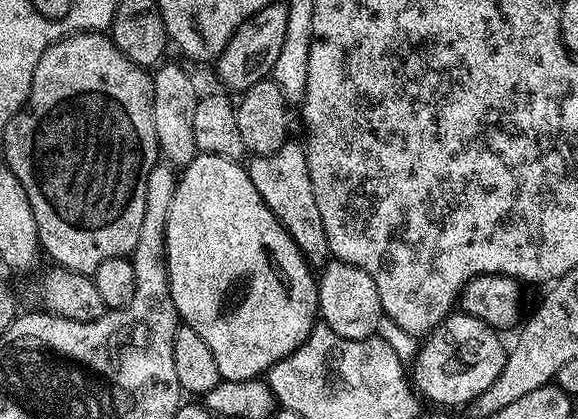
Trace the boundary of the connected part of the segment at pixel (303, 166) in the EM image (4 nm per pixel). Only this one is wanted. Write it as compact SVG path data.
M287 140L272 155L258 155L253 157L251 161L252 163L247 163L246 169L254 188L258 188L258 196L262 196L262 200L268 206L270 212L274 214L285 232L292 237L308 266L312 268L323 267L324 263L329 261L330 258L328 241L326 240L326 228L322 228L322 216L318 212L318 203L314 200L314 188L310 184L308 156L305 147L301 143L299 146L294 140Z

